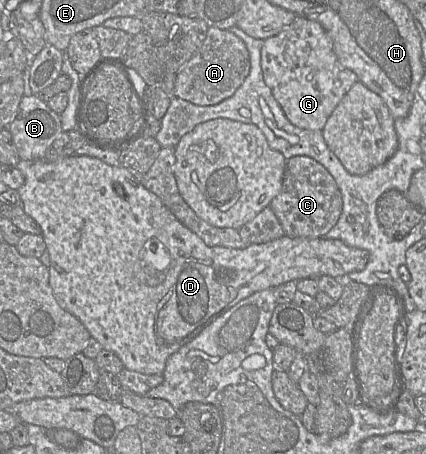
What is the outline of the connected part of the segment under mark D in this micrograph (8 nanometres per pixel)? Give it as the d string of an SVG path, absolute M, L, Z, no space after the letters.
M72 155L56 162L47 162L43 159L33 162L20 160L16 167L25 176L24 184L17 190L22 200L22 207L25 213L41 227L46 250L50 255L49 283L57 303L77 317L103 349L114 352L122 361L124 368L139 373L162 375L170 355L193 340L216 317L257 291L277 288L288 282L306 278L317 279L321 276L341 278L352 272L362 271L369 259L366 250L350 247L337 239L325 238L291 238L284 235L273 241L250 244L242 249L208 246L196 233L182 224L156 194L145 188L133 172L123 166L109 165L96 157Z

